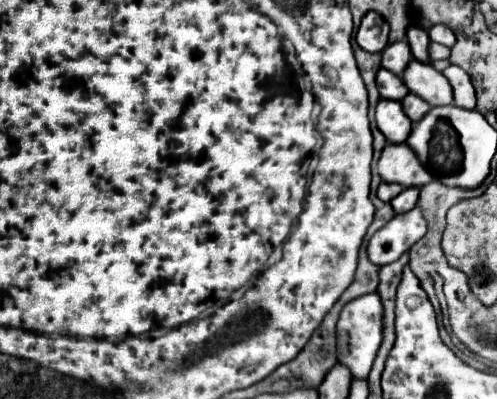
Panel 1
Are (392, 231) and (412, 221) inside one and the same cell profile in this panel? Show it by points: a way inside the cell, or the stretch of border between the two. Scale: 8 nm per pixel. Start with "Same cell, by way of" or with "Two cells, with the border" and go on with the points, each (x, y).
Same cell, by way of (402, 228)

